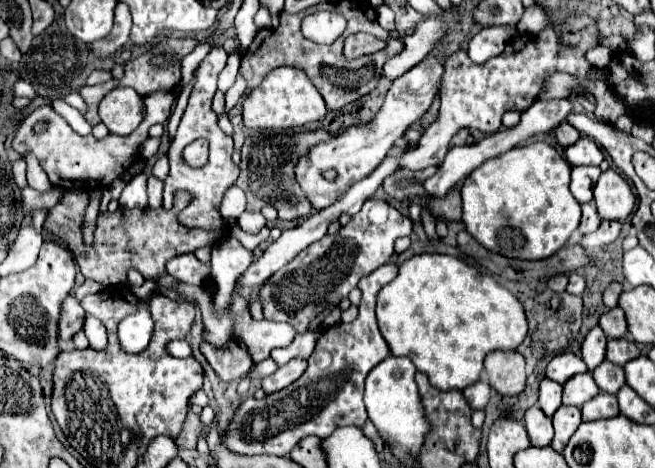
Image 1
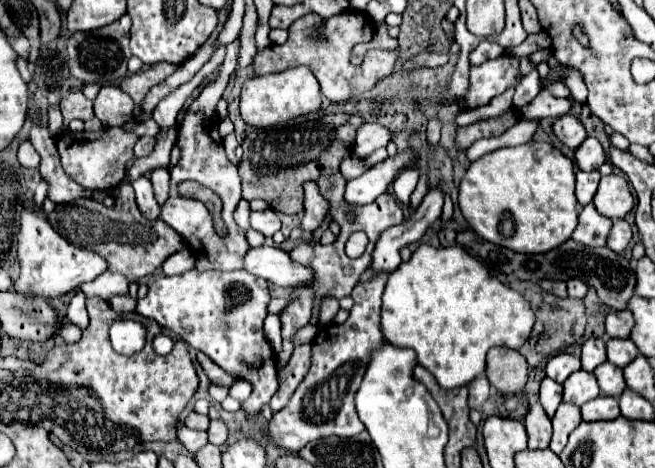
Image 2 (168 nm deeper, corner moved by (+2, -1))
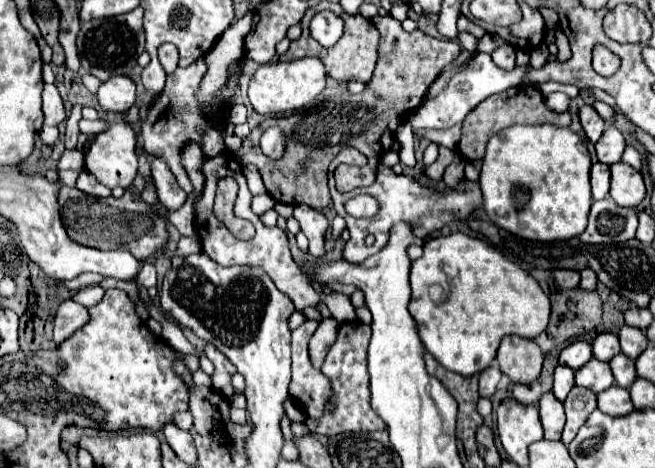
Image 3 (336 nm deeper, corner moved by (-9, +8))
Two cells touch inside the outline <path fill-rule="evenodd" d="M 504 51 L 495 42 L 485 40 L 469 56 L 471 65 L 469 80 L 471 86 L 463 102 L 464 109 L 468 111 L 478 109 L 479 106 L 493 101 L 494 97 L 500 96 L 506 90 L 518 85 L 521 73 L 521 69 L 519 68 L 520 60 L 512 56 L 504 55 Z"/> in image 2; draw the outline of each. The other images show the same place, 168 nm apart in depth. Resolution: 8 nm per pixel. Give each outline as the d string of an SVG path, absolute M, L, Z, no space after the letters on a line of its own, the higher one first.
M487 40L482 41L480 45L477 46L477 49L473 51L471 56L469 56L470 65L477 66L486 62L486 60L497 58L497 56L503 55L504 51L505 50L495 42Z
M503 54L480 65L471 65L471 86L465 96L463 108L468 111L478 109L479 106L493 101L494 97L518 85L521 73L519 62L518 58Z

